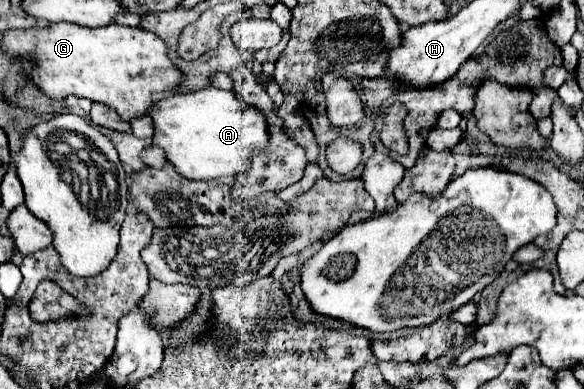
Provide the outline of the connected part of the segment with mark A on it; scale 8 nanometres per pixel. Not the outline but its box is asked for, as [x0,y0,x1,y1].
[148,86,268,180]

